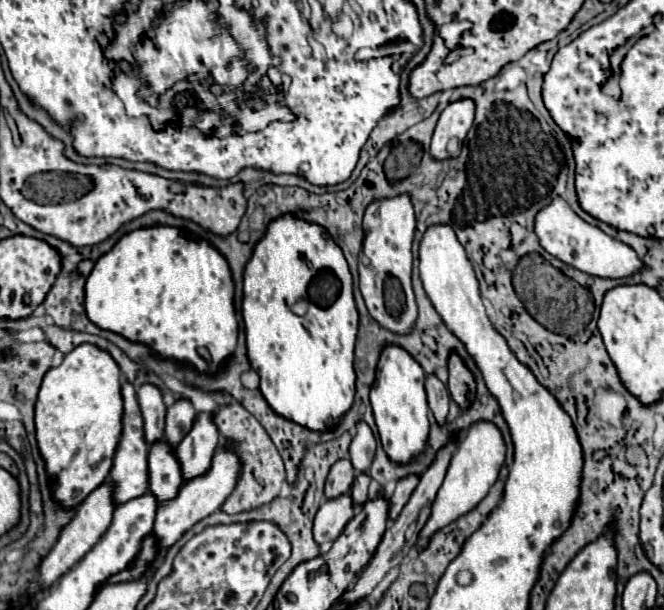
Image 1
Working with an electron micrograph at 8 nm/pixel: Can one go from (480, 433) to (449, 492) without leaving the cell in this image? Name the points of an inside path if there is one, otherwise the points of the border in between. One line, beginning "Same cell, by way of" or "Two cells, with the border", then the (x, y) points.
Same cell, by way of (467, 492)

